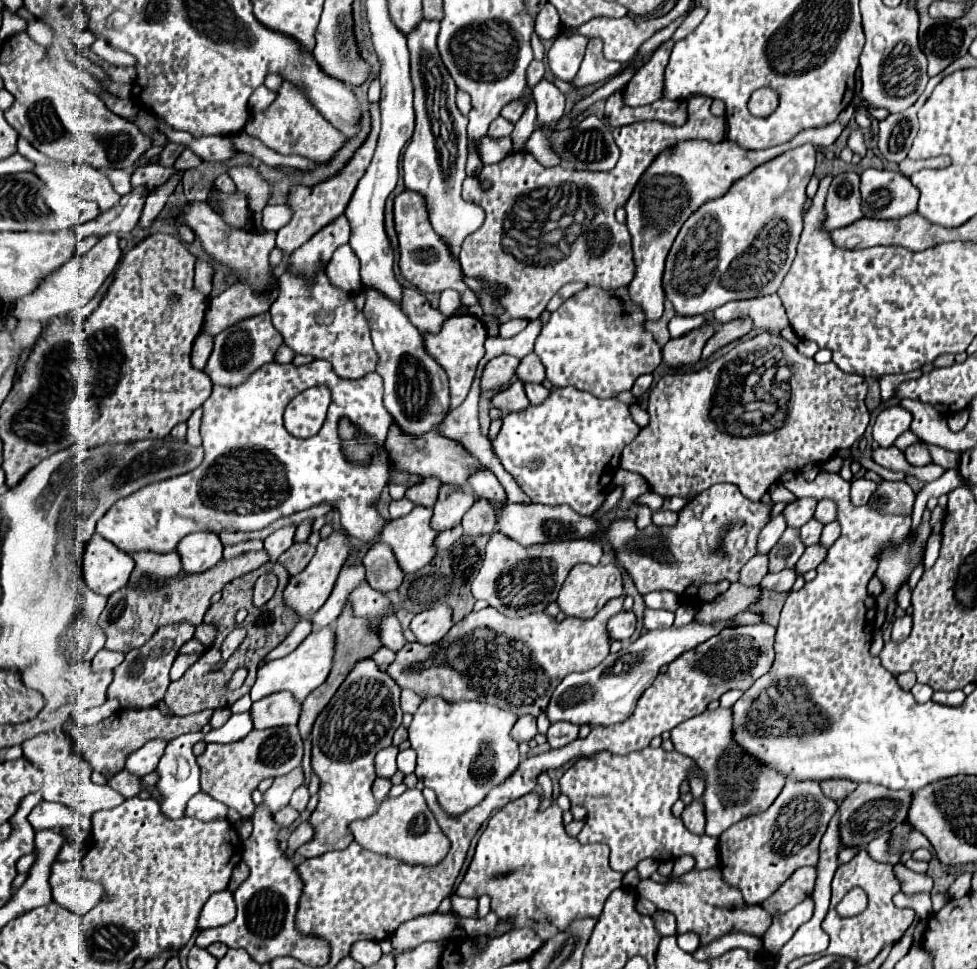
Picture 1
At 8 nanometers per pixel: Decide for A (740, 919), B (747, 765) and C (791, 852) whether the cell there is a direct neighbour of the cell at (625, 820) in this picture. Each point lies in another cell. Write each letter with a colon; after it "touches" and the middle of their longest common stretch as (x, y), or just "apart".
A: touches (705, 868)
B: touches (692, 761)
C: touches (717, 851)

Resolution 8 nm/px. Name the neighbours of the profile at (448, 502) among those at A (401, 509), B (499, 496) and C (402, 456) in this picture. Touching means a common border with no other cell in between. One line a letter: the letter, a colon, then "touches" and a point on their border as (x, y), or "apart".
A: apart
B: touches (471, 490)
C: touches (454, 483)

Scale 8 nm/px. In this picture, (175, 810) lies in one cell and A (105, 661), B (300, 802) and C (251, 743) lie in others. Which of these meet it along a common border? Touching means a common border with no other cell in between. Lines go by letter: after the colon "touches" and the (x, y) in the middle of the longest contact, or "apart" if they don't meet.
A: apart
B: apart
C: touches (199, 773)

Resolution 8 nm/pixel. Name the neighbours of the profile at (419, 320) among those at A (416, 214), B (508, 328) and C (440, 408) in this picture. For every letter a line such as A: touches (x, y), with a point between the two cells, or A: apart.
A: touches (417, 288)
B: apart
C: touches (410, 320)

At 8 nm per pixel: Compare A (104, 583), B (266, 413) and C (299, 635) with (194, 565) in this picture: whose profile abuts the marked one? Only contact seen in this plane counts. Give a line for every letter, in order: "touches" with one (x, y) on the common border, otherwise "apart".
A: apart
B: touches (194, 532)
C: apart

